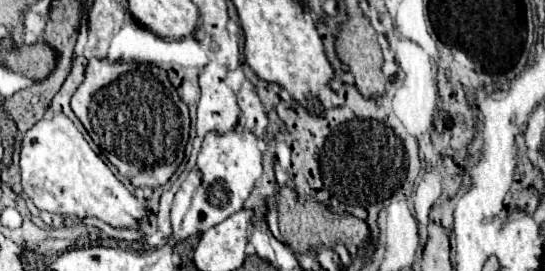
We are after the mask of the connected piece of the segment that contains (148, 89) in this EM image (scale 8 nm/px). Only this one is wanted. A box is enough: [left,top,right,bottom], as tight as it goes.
[71,60,189,188]

